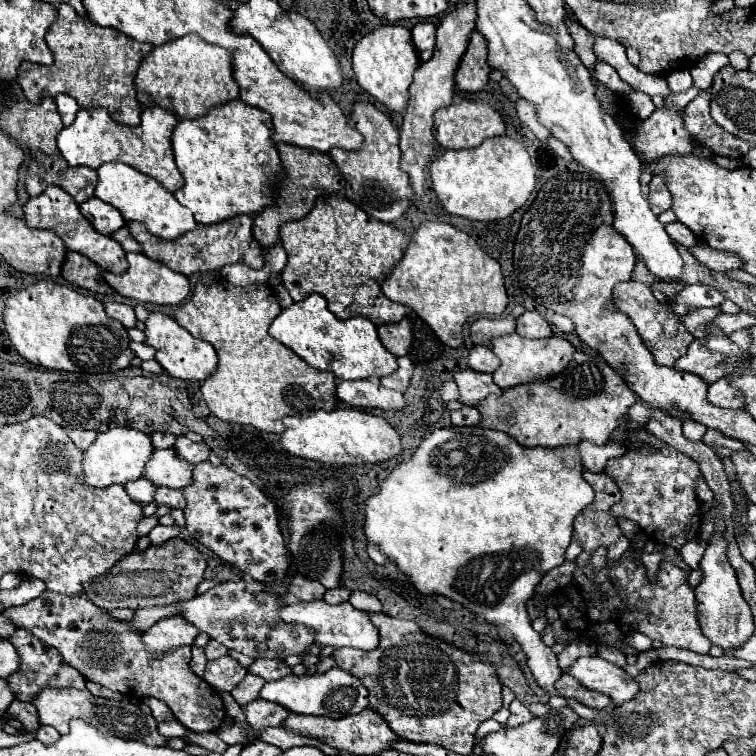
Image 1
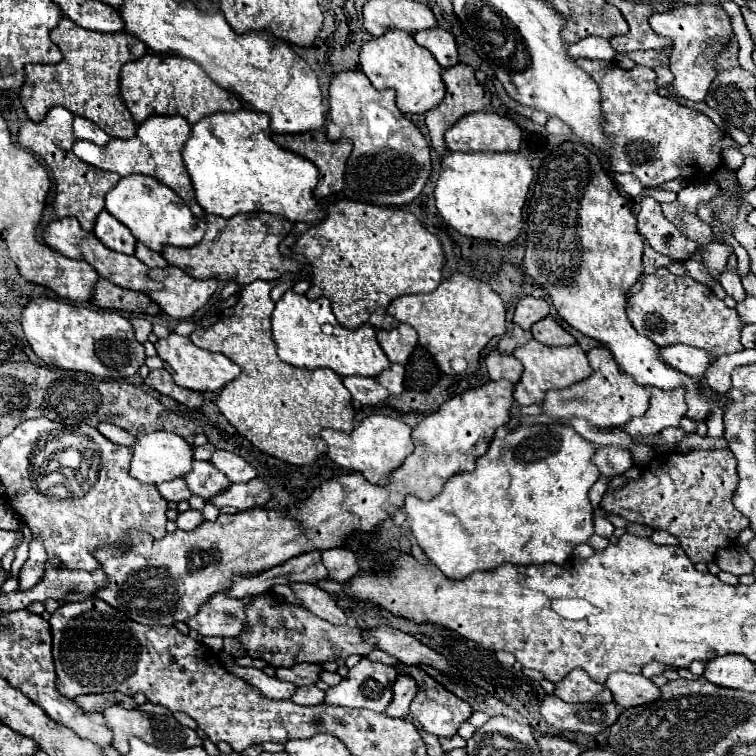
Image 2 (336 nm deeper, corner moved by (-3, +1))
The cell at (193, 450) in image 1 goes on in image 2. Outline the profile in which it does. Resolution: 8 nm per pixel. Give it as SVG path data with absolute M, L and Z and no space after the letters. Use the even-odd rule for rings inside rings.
M216 449L216 451L212 453L210 463L212 463L218 471L222 471L232 483L246 483L246 481L250 481L250 479L256 477L254 467L250 467L242 457L234 455L234 453L230 453L230 451L220 451L220 449Z

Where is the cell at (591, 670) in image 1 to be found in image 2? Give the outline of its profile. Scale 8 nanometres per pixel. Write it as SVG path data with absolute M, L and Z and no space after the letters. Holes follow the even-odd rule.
M624 671L612 673L604 685L612 691L614 701L620 703L622 707L644 705L660 697L660 689L650 679Z

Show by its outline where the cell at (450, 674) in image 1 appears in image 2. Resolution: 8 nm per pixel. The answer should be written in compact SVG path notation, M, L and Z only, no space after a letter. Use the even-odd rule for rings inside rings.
M400 663L400 665L396 665L396 671L404 673L404 675L410 675L418 683L418 693L416 693L414 701L410 703L410 713L422 725L422 729L428 731L428 733L432 733L432 735L436 735L438 739L442 739L442 737L446 737L446 739L454 737L456 731L458 731L458 727L460 727L460 723L466 721L472 715L472 705L466 703L464 699L456 697L454 693L450 693L444 685L440 685L436 679L432 679L420 667L412 667L412 665Z

